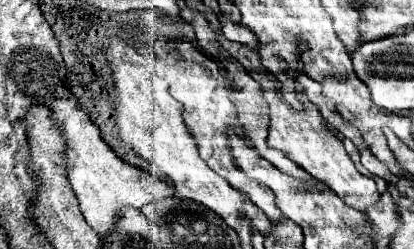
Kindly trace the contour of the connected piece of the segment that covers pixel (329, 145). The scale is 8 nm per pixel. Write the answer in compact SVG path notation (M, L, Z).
M271 94L267 96L267 102L269 102L269 110L271 110L269 144L273 148L285 150L285 154L289 154L289 158L293 158L293 162L297 162L299 166L305 166L305 170L309 170L309 174L313 174L317 180L323 180L345 204L349 204L357 210L367 212L367 206L371 206L379 200L373 178L367 178L357 172L357 168L351 162L349 154L345 152L341 140L335 134L331 134L331 130L327 126L323 126L323 118L315 106L295 110L289 104L285 104L283 100L273 98Z

